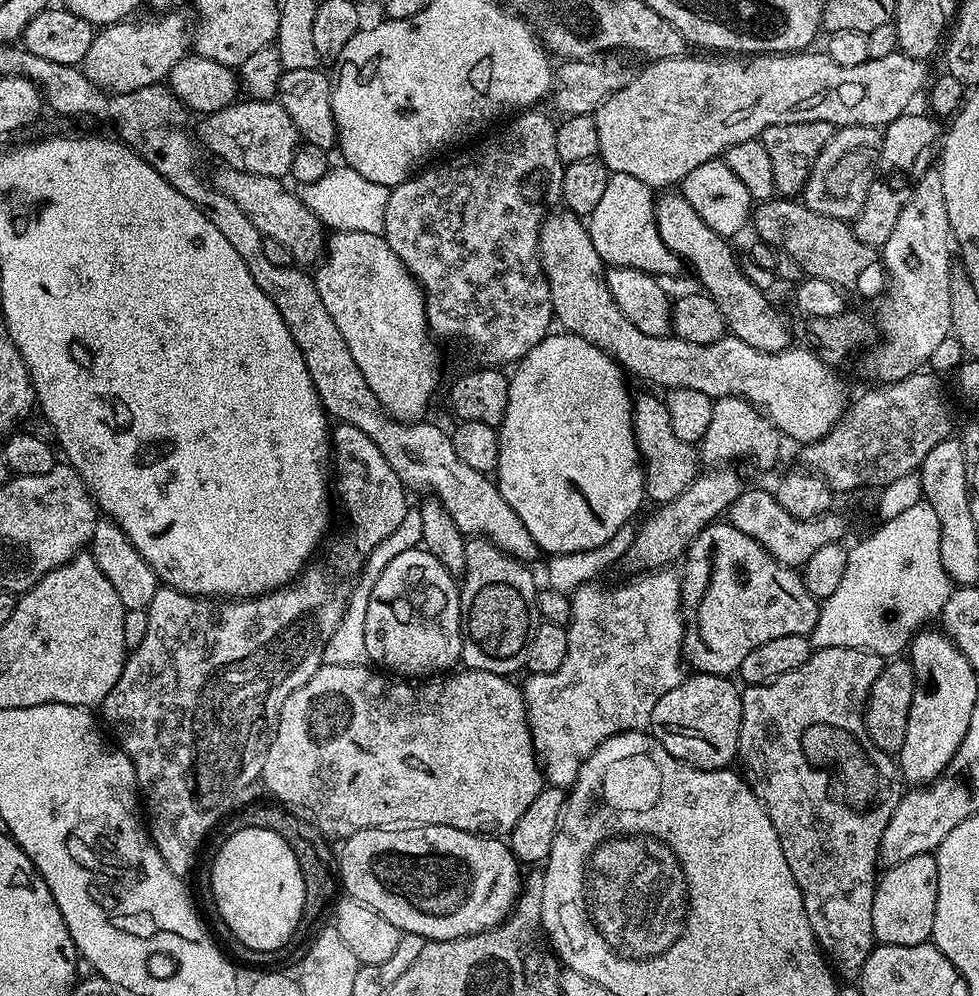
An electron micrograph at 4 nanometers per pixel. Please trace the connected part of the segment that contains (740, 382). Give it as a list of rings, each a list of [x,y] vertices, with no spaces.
[[[556,211],[540,227],[540,269],[548,283],[552,315],[563,331],[586,338],[586,342],[601,348],[629,377],[637,376],[663,390],[685,388],[713,398],[739,396],[748,400],[767,416],[777,432],[797,440],[800,446],[823,438],[843,417],[846,400],[844,404],[844,388],[839,378],[807,347],[759,352],[731,334],[709,344],[686,342],[675,334],[642,334],[618,310],[618,302],[614,302],[604,281],[606,265],[594,250],[585,221],[573,212]]]

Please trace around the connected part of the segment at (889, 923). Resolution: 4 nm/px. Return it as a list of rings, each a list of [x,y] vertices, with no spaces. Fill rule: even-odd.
[[[935,855],[906,858],[879,877],[872,903],[874,937],[881,944],[918,946],[932,939],[934,906],[938,906],[938,866]]]

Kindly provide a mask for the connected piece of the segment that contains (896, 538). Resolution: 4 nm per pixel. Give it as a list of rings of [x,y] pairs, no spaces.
[[[921,498],[914,506],[902,510],[895,518],[877,523],[877,528],[865,540],[848,548],[846,571],[842,582],[820,604],[818,620],[836,620],[836,648],[857,648],[885,658],[896,658],[911,644],[913,636],[925,627],[927,620],[935,621],[946,598],[953,590],[952,579],[942,566],[942,530],[934,506]]]

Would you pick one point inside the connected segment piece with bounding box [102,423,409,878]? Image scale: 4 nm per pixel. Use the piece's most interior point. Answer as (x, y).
(197, 704)

